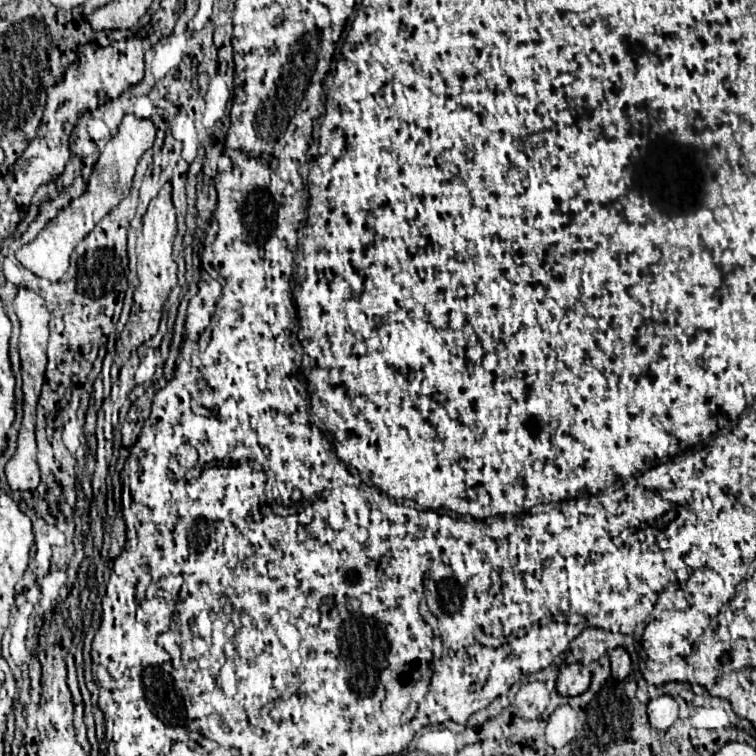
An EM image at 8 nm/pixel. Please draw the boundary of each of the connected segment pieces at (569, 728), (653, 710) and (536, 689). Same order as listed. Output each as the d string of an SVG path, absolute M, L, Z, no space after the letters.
M559 706L547 720L547 744L563 748L573 740L577 726L577 712L571 706Z
M667 694L657 696L647 704L647 714L649 714L649 724L653 728L667 730L677 720L677 702Z
M527 682L519 688L513 704L517 708L517 716L523 720L535 720L547 708L549 692L543 682Z

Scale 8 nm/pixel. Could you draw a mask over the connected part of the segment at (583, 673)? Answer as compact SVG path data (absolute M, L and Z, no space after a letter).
M579 662L561 668L557 678L557 690L561 696L579 696L591 684L591 672Z

